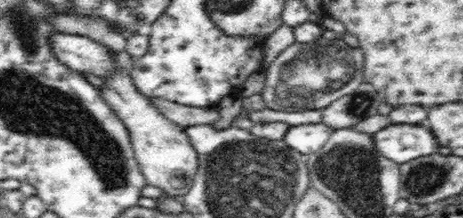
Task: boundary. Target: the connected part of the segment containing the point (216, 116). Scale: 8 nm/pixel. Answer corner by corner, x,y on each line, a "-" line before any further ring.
148,98
160,109
160,112
182,129
198,124
213,124
220,120
220,114
216,108
196,108
195,106
184,106
177,102
170,102
163,98

